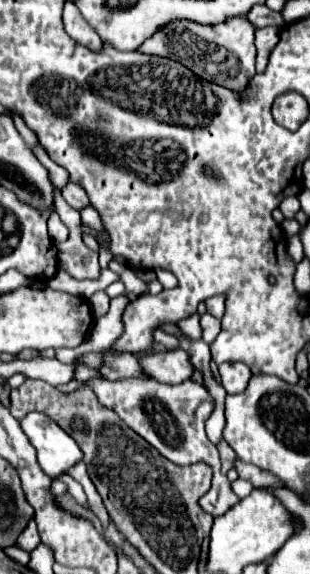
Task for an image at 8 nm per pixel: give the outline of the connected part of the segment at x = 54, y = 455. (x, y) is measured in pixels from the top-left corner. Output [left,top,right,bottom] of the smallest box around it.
[20,411,82,475]

